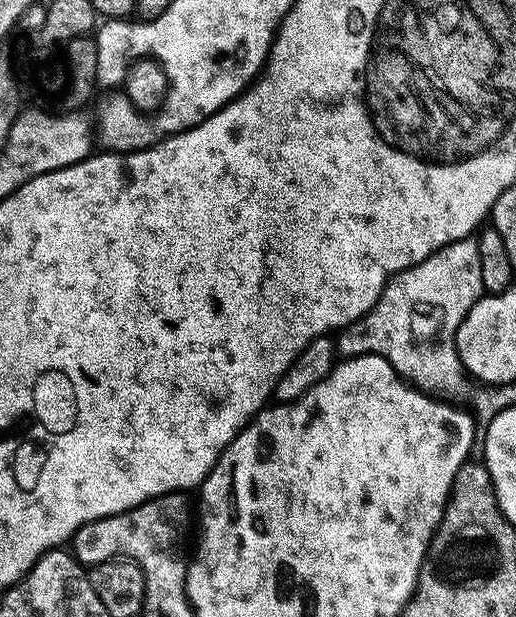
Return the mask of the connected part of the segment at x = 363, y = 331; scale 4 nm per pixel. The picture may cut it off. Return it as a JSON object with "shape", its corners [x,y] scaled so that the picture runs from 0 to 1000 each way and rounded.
{"shape":[[[926,387],[872,392],[833,418],[769,441],[729,494],[649,546],[649,562],[667,580],[748,580],[783,618],[839,645],[891,642],[911,616],[893,566],[876,549],[884,553],[903,509],[936,478]]]}

